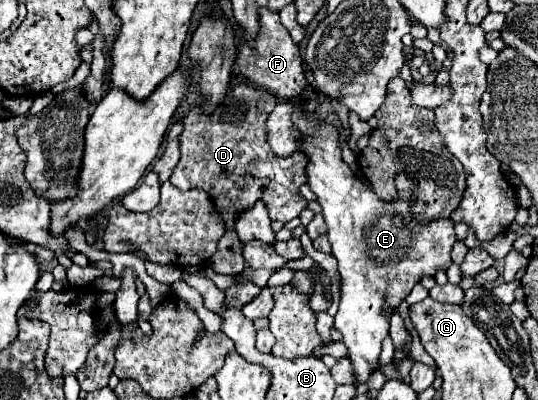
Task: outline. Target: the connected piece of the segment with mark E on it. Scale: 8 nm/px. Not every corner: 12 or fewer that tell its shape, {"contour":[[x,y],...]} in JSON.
{"contour":[[297,104],[309,188],[339,262],[343,334],[367,382],[397,308],[451,266],[453,220],[385,202],[339,130]]}

